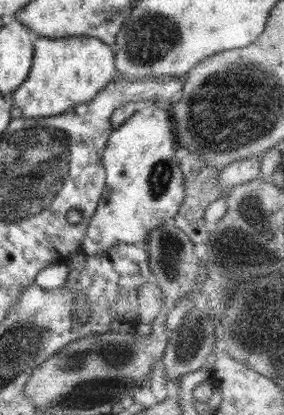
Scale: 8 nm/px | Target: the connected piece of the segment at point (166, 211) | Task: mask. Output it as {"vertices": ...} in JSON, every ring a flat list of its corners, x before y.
{"vertices":[[144,103,111,131,102,156,106,187,90,218,81,248,88,256,103,255,119,243,147,242,151,231,177,214,185,191,180,161,175,157,179,146,173,123,168,109]]}

